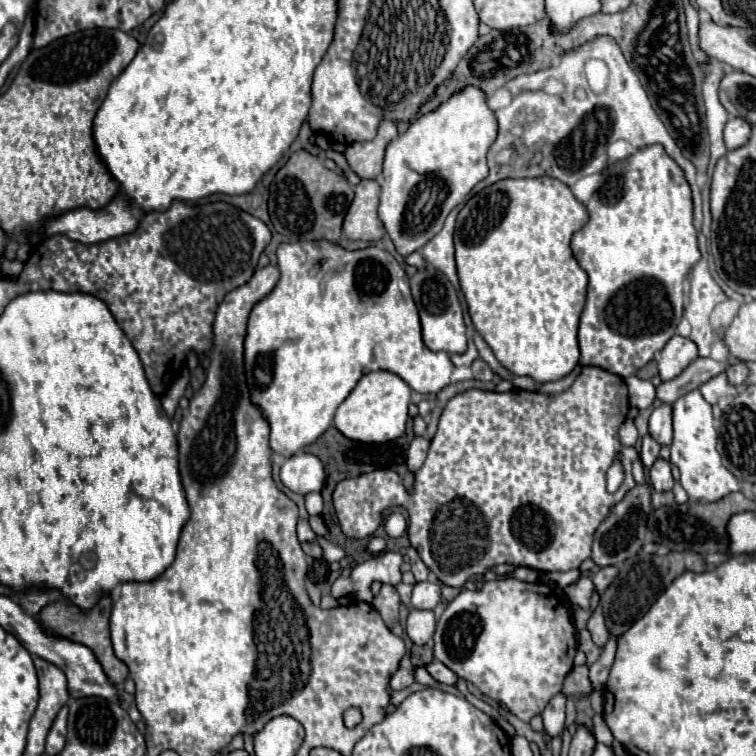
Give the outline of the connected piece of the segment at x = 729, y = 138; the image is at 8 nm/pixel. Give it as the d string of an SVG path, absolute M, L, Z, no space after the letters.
M730 118L724 128L726 148L736 150L736 148L744 146L750 138L750 130L752 130L752 126L748 122L744 122L744 118Z

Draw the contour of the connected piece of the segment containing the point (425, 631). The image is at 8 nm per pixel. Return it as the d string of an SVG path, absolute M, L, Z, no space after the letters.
M412 610L406 620L406 632L416 646L424 646L434 634L434 612Z

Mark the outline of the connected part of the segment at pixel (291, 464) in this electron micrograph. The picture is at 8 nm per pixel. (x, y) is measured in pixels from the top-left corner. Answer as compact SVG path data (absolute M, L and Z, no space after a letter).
M298 452L282 464L280 480L288 490L302 496L310 492L320 492L324 484L322 462L314 454Z

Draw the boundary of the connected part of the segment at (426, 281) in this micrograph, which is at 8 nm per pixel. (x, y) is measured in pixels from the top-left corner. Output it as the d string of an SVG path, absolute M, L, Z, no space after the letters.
M428 266L428 268L418 268L414 276L410 276L410 286L412 286L412 296L420 312L420 322L422 322L422 338L424 344L438 352L450 352L450 354L460 354L466 350L466 326L464 326L464 312L456 294L456 288L440 274L440 270Z

